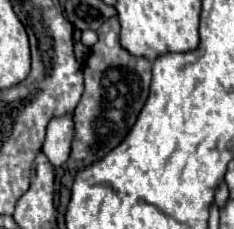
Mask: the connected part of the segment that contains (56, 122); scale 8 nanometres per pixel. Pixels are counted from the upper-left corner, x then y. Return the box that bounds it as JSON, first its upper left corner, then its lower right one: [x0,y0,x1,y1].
[43,116,73,168]

